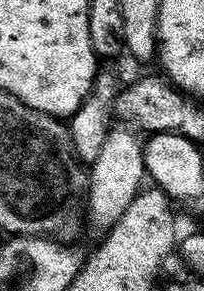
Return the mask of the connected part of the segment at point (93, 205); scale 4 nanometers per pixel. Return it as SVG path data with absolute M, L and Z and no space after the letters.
M131 128L115 129L108 129L105 144L101 144L97 160L90 163L89 189L85 195L85 207L87 206L88 212L91 213L92 220L103 226L102 228L109 228L119 219L121 212L129 208L129 204L138 196L145 182L143 142L138 138L140 135Z

